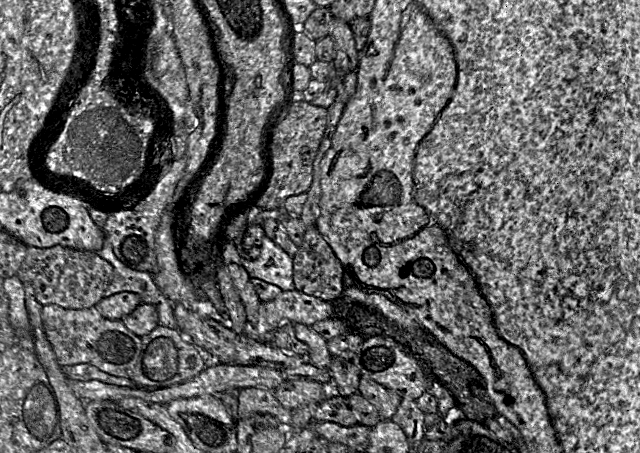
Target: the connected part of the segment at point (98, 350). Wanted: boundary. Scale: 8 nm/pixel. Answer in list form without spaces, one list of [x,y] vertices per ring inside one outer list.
[[[54,304],[42,307],[41,318],[47,339],[61,367],[85,363],[110,375],[131,379],[141,349],[141,337],[128,330],[122,320],[106,319],[94,306],[77,310]]]

